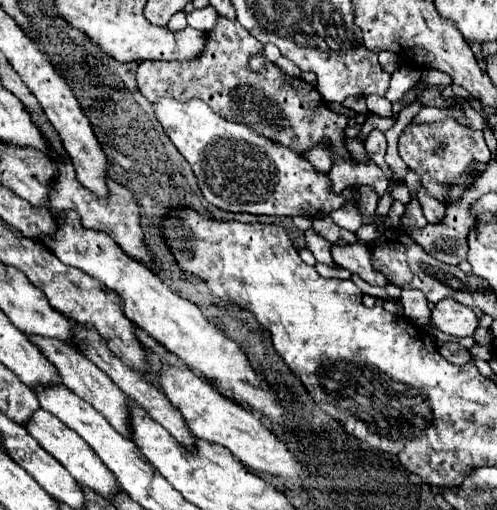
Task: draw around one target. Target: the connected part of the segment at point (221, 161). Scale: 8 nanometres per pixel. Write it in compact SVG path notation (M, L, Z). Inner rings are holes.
M159 98L153 102L153 112L175 148L191 164L205 200L225 212L255 216L305 214L315 218L331 214L355 198L353 186L335 194L327 172L315 170L303 154L271 142L249 126L221 118L199 98L189 102Z

